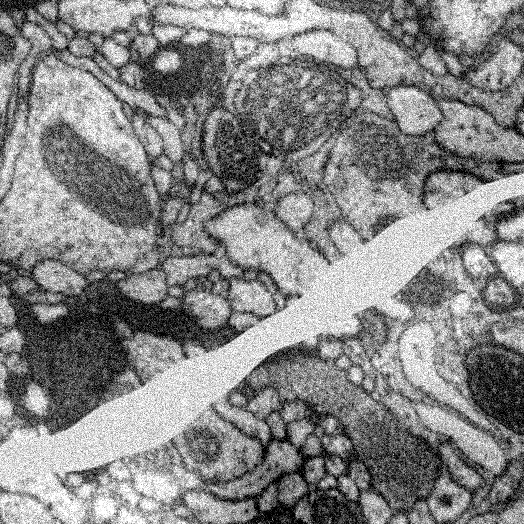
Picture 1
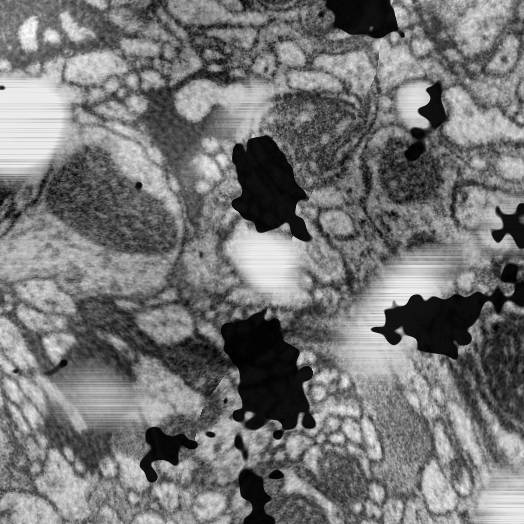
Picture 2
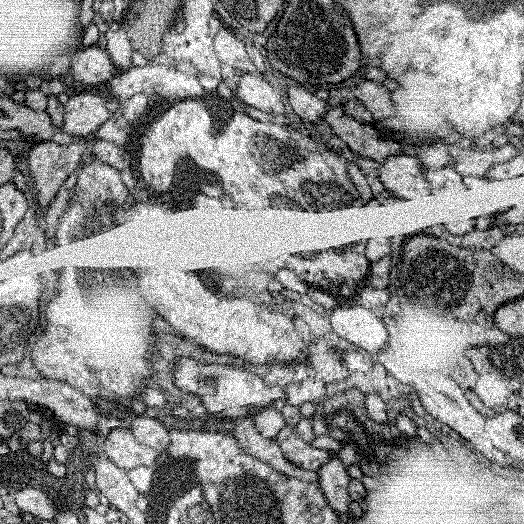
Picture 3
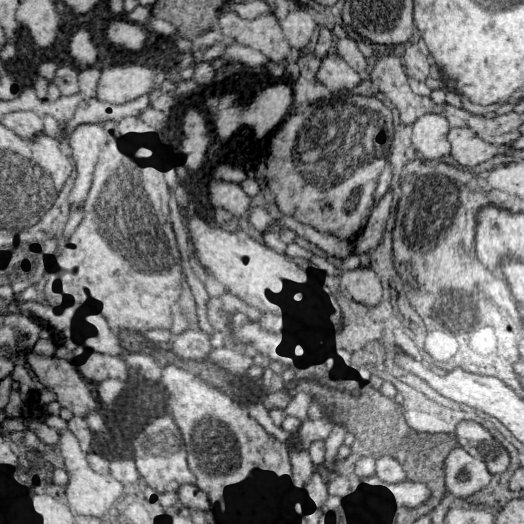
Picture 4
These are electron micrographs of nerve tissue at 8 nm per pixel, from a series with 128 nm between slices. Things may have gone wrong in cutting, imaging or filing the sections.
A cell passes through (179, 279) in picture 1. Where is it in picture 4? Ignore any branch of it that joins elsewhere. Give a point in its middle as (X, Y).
(271, 323)

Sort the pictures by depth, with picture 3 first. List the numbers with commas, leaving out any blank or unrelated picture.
3, 4, 2, 1

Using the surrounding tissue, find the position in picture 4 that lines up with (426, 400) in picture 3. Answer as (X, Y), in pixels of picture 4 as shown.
(387, 352)

